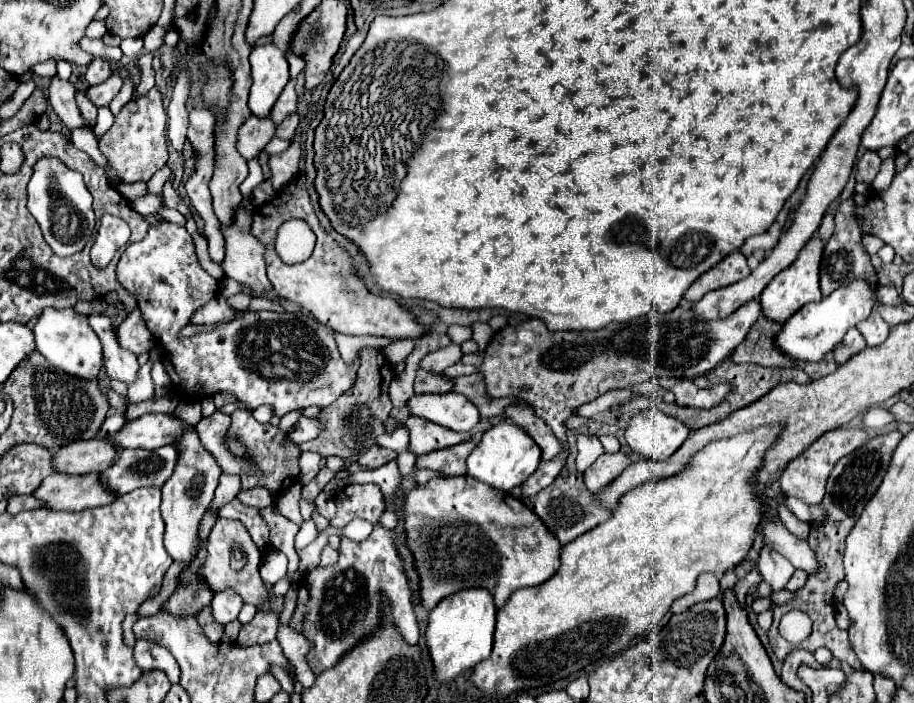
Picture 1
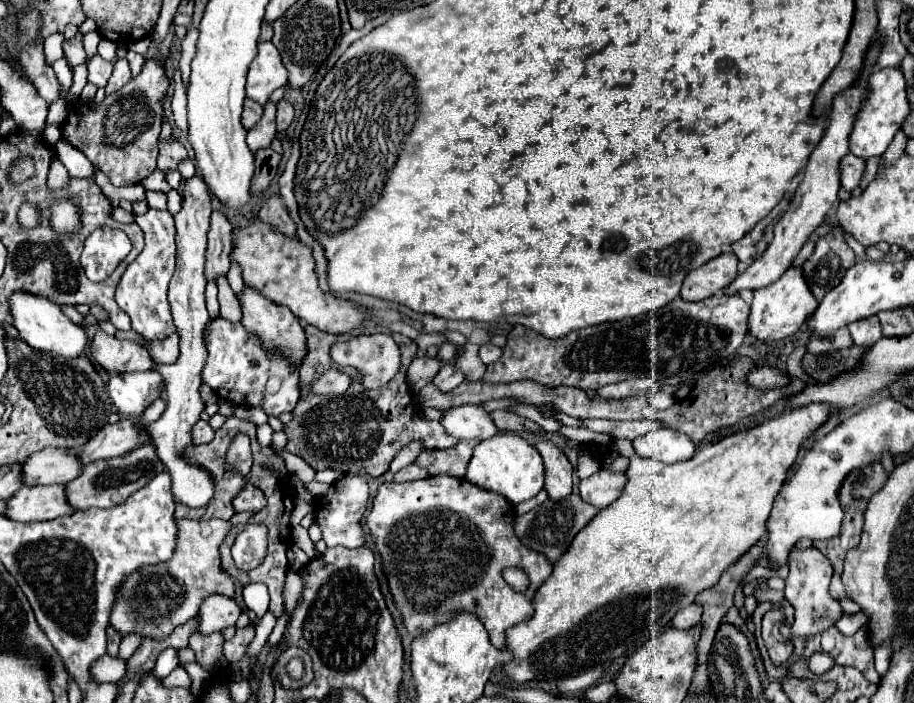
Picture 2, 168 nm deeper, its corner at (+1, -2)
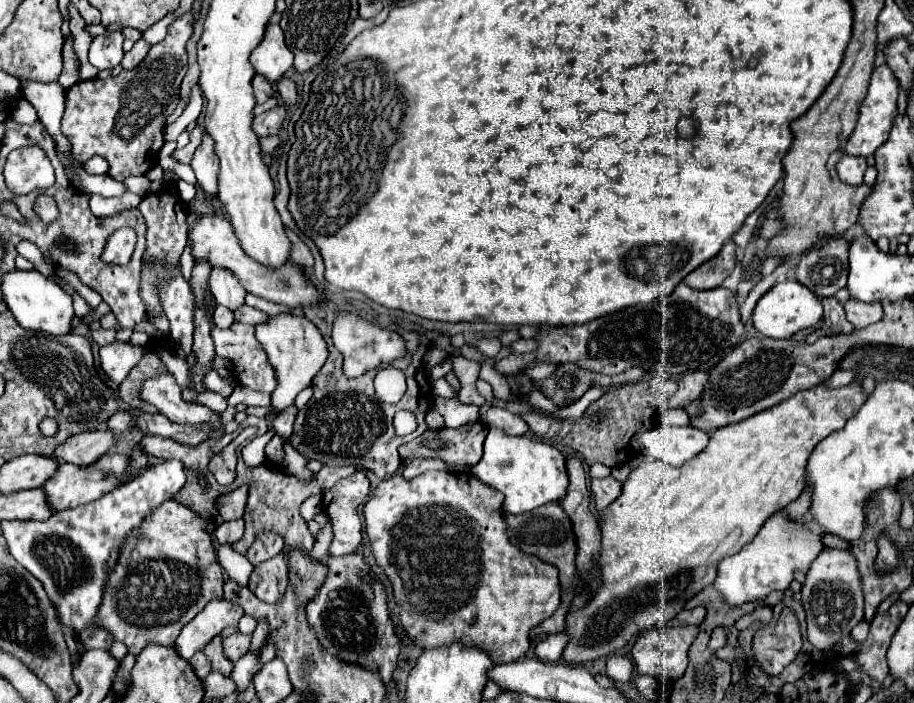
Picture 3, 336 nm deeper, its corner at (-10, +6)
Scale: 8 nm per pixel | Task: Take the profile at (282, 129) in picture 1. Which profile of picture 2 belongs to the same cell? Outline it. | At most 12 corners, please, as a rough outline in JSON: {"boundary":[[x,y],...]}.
{"boundary":[[286,99],[276,103],[276,127],[286,131],[294,109]]}

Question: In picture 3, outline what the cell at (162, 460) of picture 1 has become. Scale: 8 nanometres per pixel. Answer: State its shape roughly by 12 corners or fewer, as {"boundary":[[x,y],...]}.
{"boundary":[[131,457],[63,463],[43,489],[55,511],[85,505],[125,485]]}

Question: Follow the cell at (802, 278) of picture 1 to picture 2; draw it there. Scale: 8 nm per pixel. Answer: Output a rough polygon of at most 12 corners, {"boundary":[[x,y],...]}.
{"boundary":[[802,269],[754,291],[748,333],[792,337],[818,301]]}

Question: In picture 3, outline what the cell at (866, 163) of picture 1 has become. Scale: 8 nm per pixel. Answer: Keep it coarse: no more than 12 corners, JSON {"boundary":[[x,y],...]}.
{"boundary":[[845,155],[837,173],[845,183],[863,183],[867,159]]}

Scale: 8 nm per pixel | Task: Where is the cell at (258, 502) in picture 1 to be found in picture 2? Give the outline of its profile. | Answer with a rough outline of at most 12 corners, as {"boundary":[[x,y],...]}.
{"boundary":[[246,483],[234,497],[234,511],[260,511],[267,500]]}

